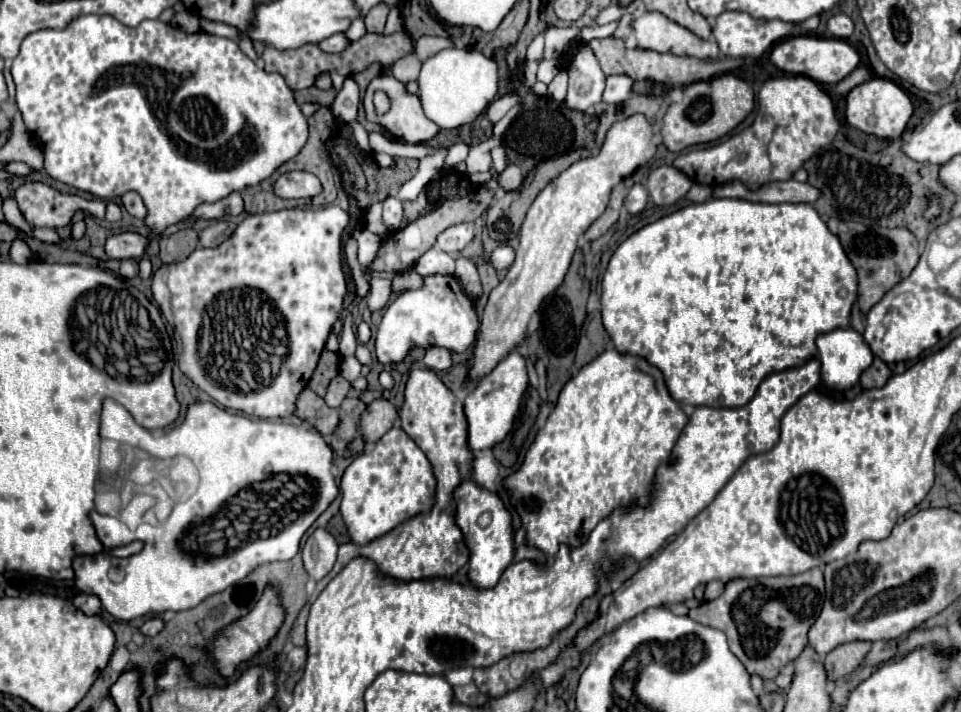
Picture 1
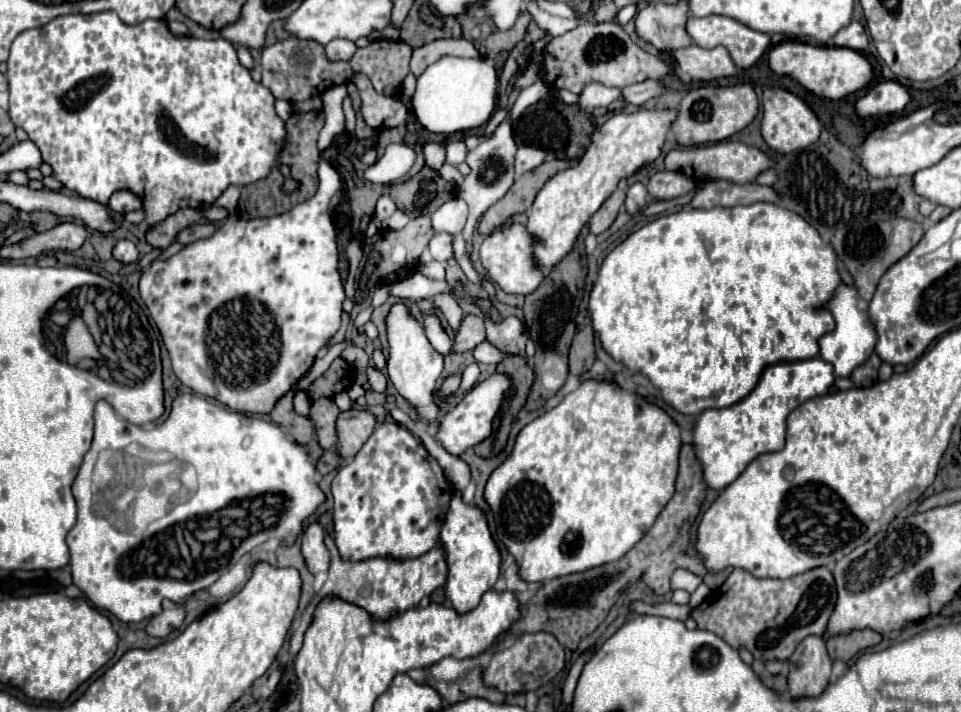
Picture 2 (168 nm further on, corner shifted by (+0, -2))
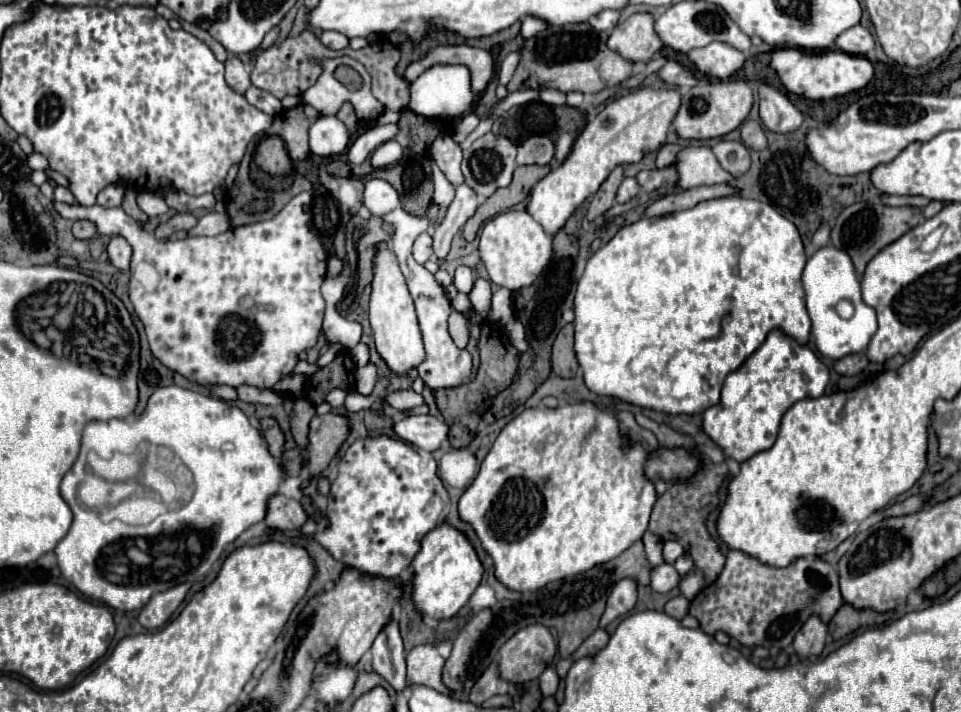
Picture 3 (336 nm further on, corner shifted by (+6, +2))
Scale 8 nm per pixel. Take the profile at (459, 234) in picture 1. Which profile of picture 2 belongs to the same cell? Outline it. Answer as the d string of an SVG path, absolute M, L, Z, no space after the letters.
M436 233L428 243L428 251L430 251L432 259L442 261L442 263L452 259L452 235L450 233Z

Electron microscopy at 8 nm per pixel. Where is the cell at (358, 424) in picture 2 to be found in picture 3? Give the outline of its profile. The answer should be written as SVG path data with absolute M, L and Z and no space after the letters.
M326 413L318 415L310 423L310 445L308 445L308 467L310 477L318 475L322 469L330 465L330 461L338 455L340 447L350 435L350 421L346 415Z

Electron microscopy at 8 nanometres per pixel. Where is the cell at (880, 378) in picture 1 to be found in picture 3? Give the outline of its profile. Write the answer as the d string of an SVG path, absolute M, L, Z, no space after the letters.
M854 353L854 355L846 355L838 359L834 369L840 375L858 375L866 369L866 365L868 365L868 357L864 353Z

